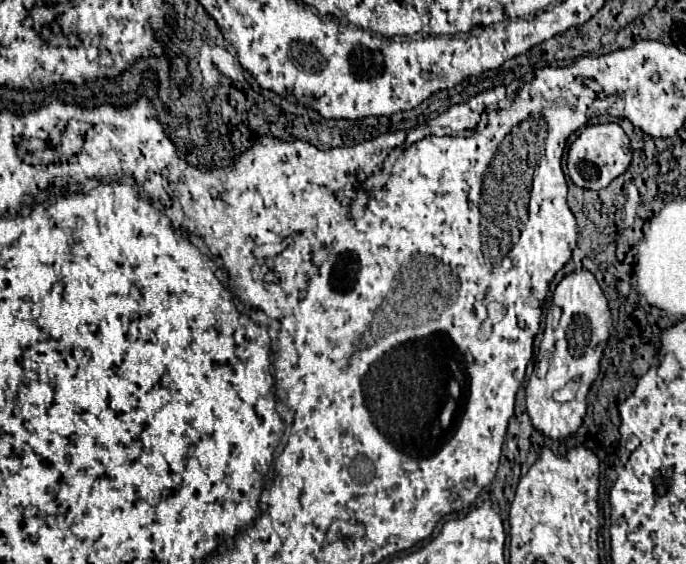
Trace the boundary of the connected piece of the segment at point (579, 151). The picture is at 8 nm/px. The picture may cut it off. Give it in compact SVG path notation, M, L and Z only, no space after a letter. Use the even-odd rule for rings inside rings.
M603 123L603 125L587 125L575 143L569 149L567 171L575 185L585 189L605 189L615 177L627 171L631 163L633 151L629 145L629 137L621 129L619 123Z

